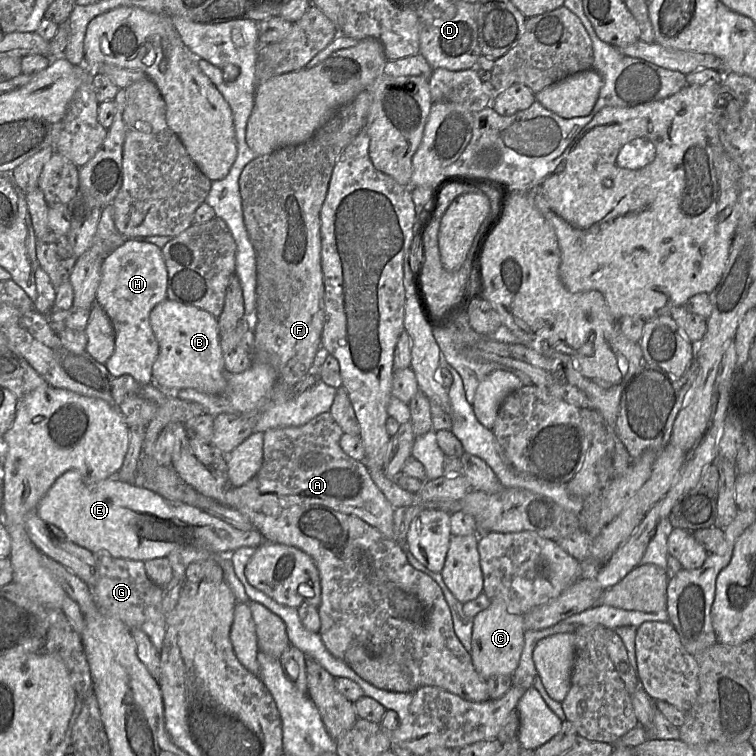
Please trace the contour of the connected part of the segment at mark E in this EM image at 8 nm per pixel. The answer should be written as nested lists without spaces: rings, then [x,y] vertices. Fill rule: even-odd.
[[[75,470],[57,478],[34,513],[59,528],[66,540],[92,553],[106,552],[116,558],[143,562],[186,549],[227,556],[241,547],[256,549],[264,540],[257,530],[239,530],[201,509],[168,500],[118,478],[86,483]]]

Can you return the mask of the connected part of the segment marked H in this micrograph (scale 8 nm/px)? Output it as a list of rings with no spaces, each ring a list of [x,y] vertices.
[[[126,238],[104,259],[101,279],[96,293],[96,303],[105,311],[115,331],[115,348],[105,363],[113,376],[129,375],[140,385],[153,381],[152,368],[159,353],[159,345],[151,328],[149,316],[152,309],[167,299],[168,274],[161,248],[138,238]]]

